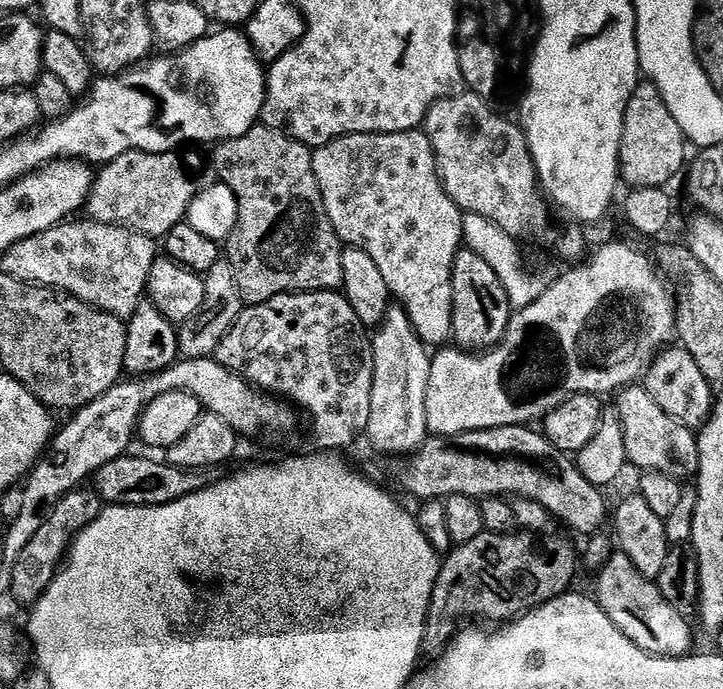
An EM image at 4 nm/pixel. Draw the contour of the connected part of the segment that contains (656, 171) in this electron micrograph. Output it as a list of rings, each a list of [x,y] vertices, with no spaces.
[[[641,81],[631,95],[624,115],[619,148],[621,181],[631,189],[667,187],[667,183],[685,167],[686,147],[684,132],[670,114],[660,92],[649,81]]]

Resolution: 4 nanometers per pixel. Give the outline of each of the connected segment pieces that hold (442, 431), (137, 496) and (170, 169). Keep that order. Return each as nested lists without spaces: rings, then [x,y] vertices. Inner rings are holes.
[[[604,244],[587,262],[579,266],[572,266],[569,272],[564,272],[552,285],[545,287],[540,296],[530,306],[519,309],[508,324],[506,334],[494,348],[487,349],[483,354],[473,354],[468,350],[461,350],[455,346],[444,346],[440,353],[432,356],[430,366],[430,382],[426,382],[426,422],[429,433],[436,438],[451,438],[461,436],[464,432],[477,432],[491,428],[518,428],[532,426],[543,421],[562,402],[571,396],[595,396],[604,398],[607,392],[613,394],[631,388],[637,382],[643,381],[653,360],[677,339],[676,334],[676,301],[673,289],[666,283],[665,277],[658,271],[657,265],[644,252],[631,248],[628,244]]]
[[[132,455],[120,456],[97,470],[94,491],[105,505],[162,506],[166,502],[178,502],[178,498],[186,498],[186,494],[194,494],[199,488],[205,487],[203,471],[175,468],[163,459],[147,460],[144,456]]]
[[[175,151],[170,152],[127,152],[118,158],[114,158],[110,163],[103,165],[95,173],[92,182],[92,192],[88,196],[86,205],[86,212],[91,219],[95,220],[97,224],[116,224],[119,228],[129,228],[132,232],[138,232],[141,236],[150,236],[153,238],[163,238],[167,236],[170,230],[174,230],[174,226],[178,226],[188,215],[188,208],[192,205],[192,197],[196,195],[198,188],[197,185],[192,185],[190,177],[184,173],[184,164],[176,157]]]

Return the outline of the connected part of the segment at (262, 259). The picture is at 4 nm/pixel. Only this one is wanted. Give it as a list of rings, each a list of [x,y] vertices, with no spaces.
[[[257,126],[233,140],[219,141],[212,150],[215,179],[230,186],[238,202],[236,225],[226,241],[226,259],[234,270],[241,297],[249,305],[254,305],[293,292],[334,292],[343,289],[342,241],[326,214],[318,178],[314,178],[313,149],[283,136],[273,128]]]

